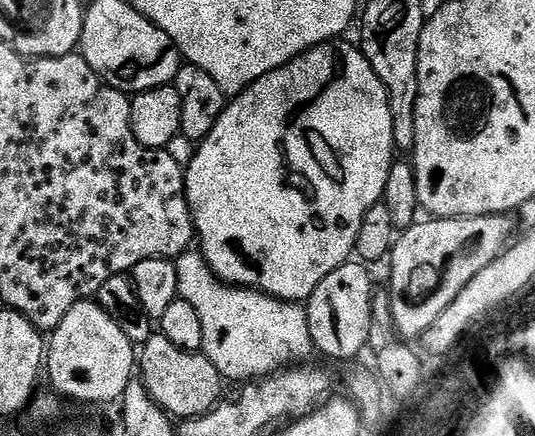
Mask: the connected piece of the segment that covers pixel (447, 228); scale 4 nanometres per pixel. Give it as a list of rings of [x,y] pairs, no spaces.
[[[509,214],[504,216],[446,216],[423,220],[415,222],[398,235],[397,243],[393,245],[392,253],[387,260],[390,268],[389,276],[393,279],[391,291],[394,325],[402,337],[424,337],[426,330],[435,326],[439,314],[443,314],[443,310],[447,310],[447,306],[455,302],[463,286],[467,286],[467,282],[471,282],[471,278],[475,278],[475,274],[483,270],[483,266],[495,262],[495,258],[500,256],[510,241],[514,239],[514,217]]]

